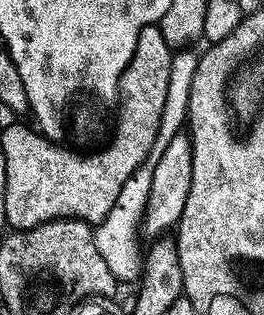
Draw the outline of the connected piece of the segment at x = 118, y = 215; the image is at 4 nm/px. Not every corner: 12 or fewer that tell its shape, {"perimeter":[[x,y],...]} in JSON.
{"perimeter":[[183,49],[169,73],[157,141],[95,227],[113,277],[140,278],[139,239],[159,156],[191,114],[198,54]]}

